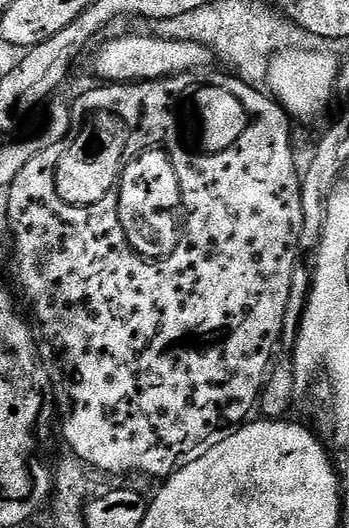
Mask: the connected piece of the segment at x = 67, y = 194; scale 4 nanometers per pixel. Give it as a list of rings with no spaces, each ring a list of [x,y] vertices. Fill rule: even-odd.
[[[107,112],[92,113],[71,146],[58,157],[56,193],[66,207],[100,205],[120,181],[131,131],[126,123]]]

